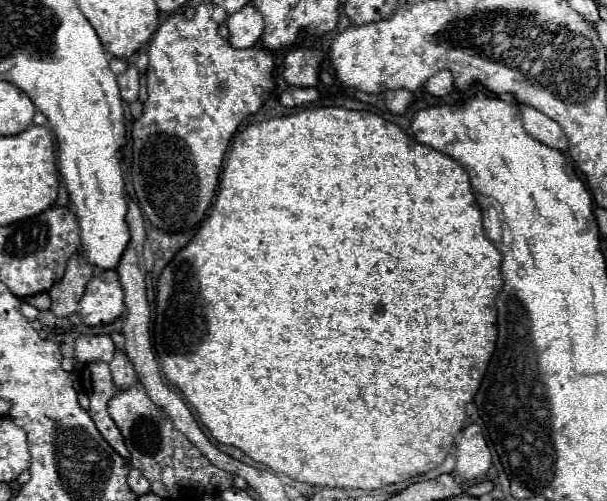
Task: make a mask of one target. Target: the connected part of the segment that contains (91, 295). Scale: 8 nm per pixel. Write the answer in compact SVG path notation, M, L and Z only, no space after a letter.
M113 268L97 270L85 286L79 314L86 326L110 324L125 312L124 292Z

